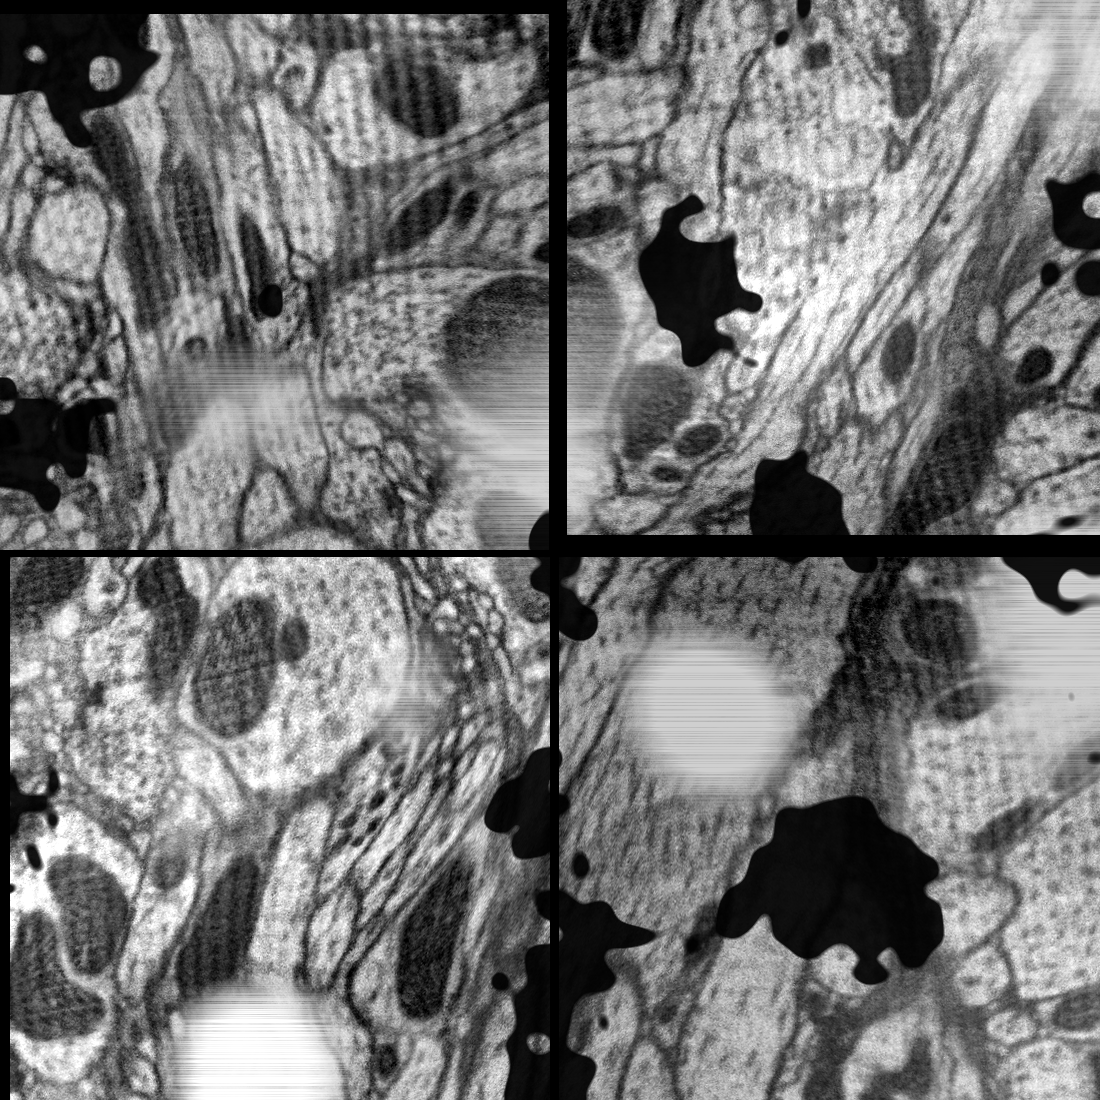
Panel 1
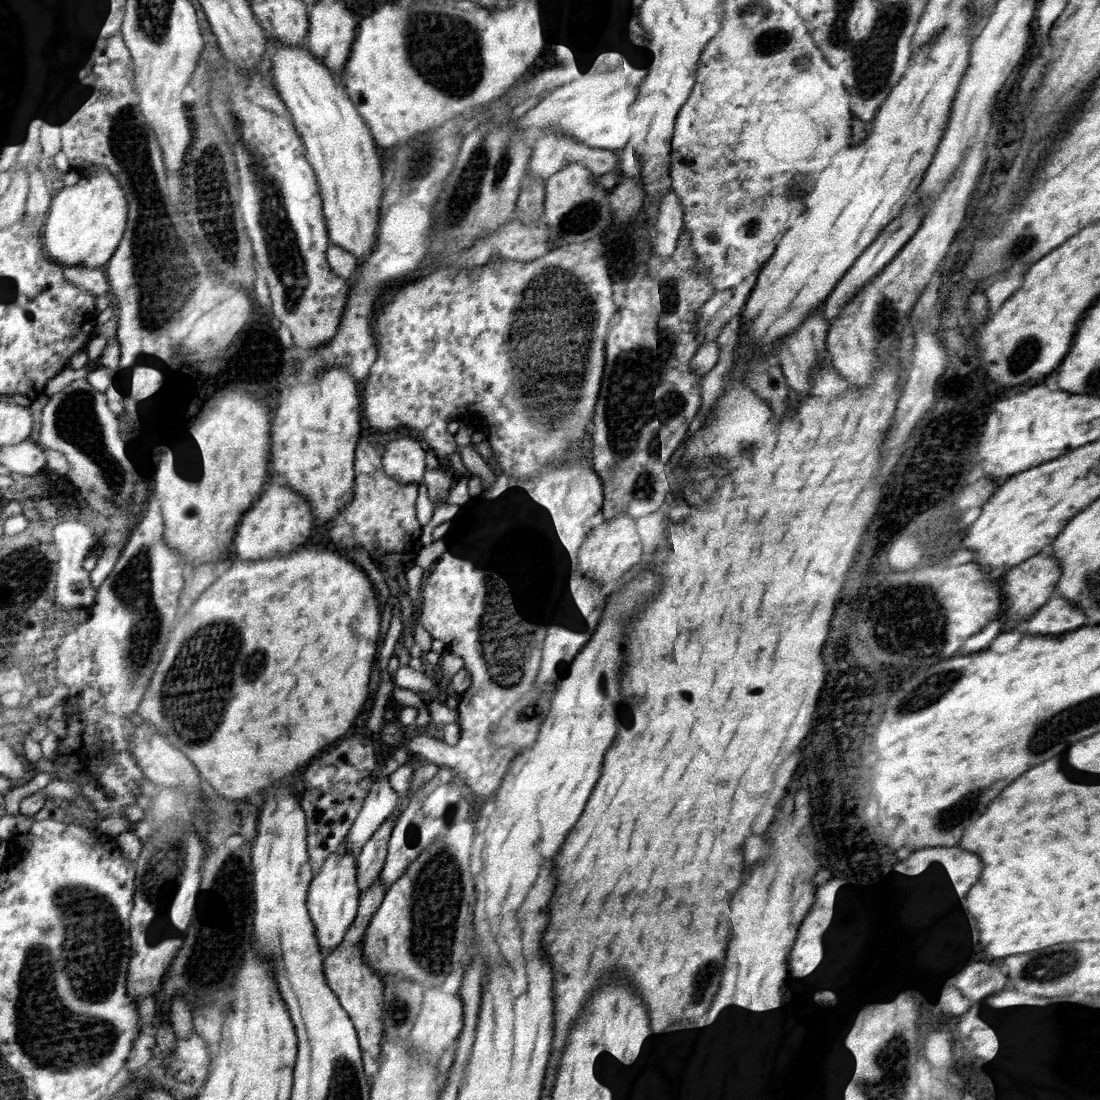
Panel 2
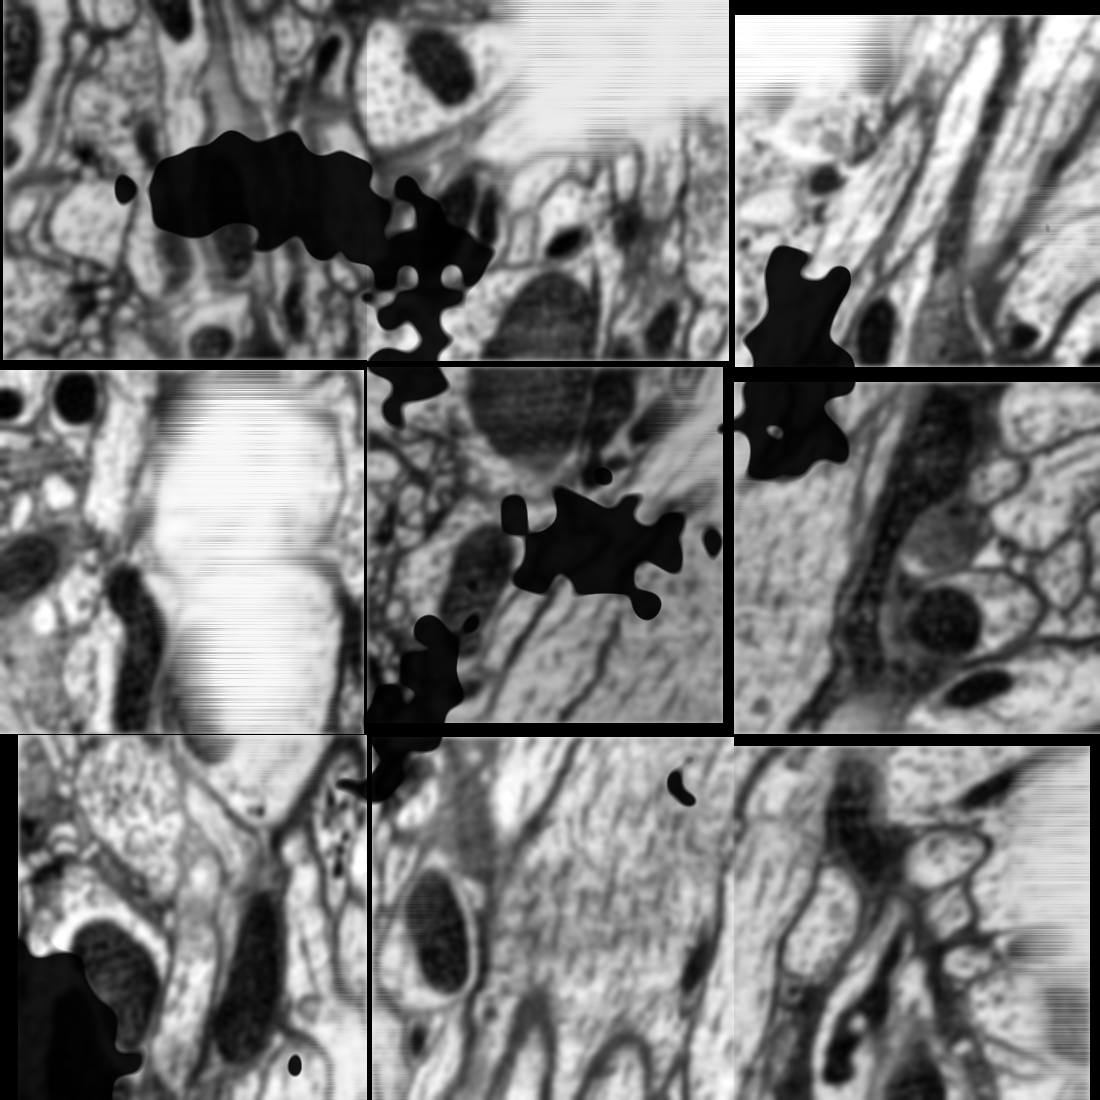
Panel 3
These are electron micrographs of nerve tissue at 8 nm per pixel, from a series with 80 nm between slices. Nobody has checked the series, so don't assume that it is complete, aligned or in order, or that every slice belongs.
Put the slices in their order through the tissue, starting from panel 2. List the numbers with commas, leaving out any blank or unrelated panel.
2, 1, 3

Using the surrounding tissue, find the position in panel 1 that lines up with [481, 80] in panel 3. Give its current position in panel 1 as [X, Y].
[462, 120]

